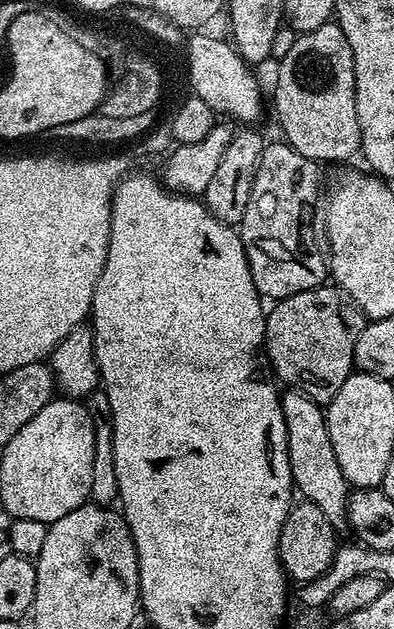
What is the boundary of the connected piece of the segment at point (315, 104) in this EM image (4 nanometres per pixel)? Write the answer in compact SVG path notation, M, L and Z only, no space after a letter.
M334 21L314 29L312 32L299 34L296 41L289 47L285 53L280 68L276 71L276 119L280 122L280 127L284 130L283 138L288 146L292 147L302 157L314 159L321 165L327 163L336 163L339 159L348 159L352 154L360 151L360 126L358 125L358 109L356 108L356 74L354 73L353 50L350 49L350 43L346 40L346 35L342 33L340 25Z

